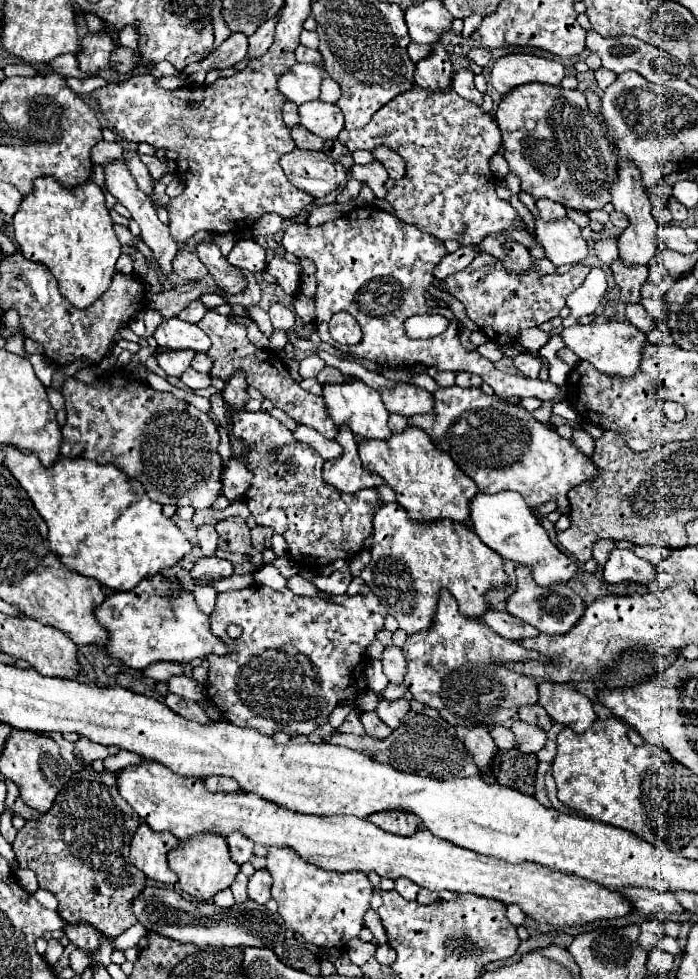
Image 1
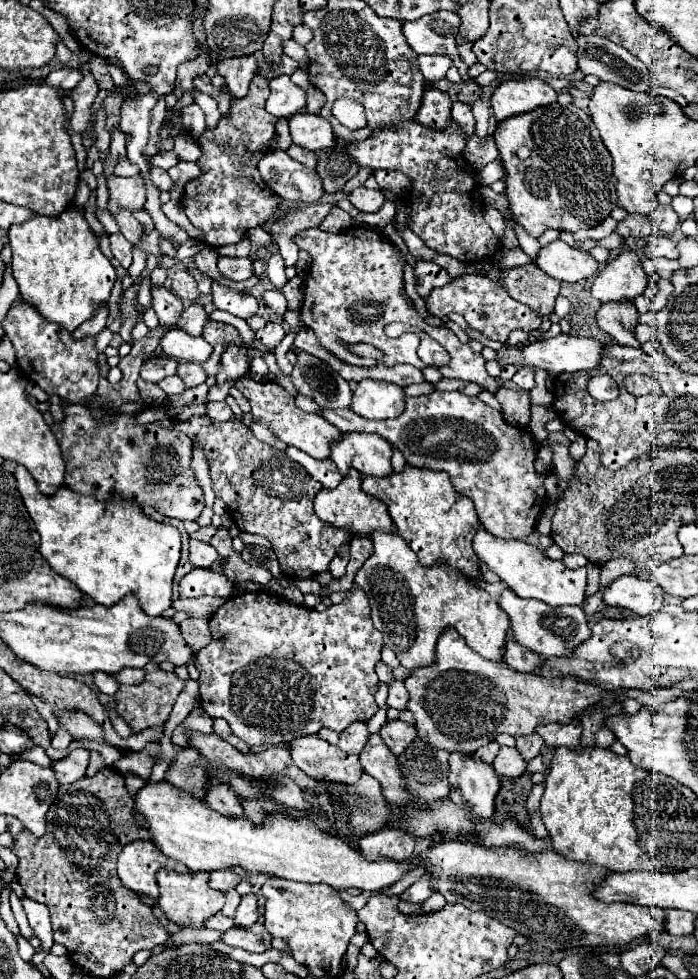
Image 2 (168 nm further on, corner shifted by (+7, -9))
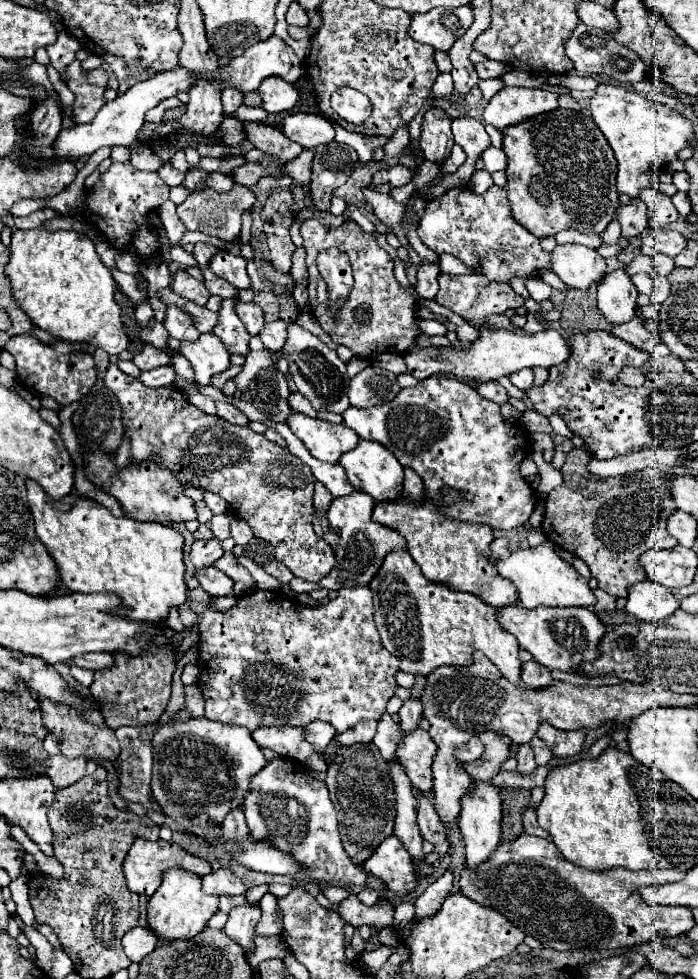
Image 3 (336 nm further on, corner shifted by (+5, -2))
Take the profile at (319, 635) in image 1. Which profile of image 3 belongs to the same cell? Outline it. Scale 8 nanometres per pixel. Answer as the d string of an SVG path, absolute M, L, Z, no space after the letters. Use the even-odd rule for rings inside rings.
M196 587L192 591L188 591L188 597L192 599L192 609L202 617L200 617L200 657L198 657L198 669L200 669L200 679L198 679L198 687L202 689L204 701L206 701L206 717L212 721L220 721L224 725L240 725L246 727L248 731L256 731L256 727L278 727L278 725L292 725L292 727L306 727L308 723L322 719L328 721L338 733L346 731L348 727L354 727L360 721L378 721L382 717L382 713L386 711L386 703L388 699L394 695L394 687L396 687L396 679L394 673L398 671L398 659L388 653L384 649L384 645L380 643L380 635L376 631L374 619L372 619L372 591L370 587L344 587L338 591L338 597L332 599L328 605L318 605L318 607L306 607L294 599L282 597L280 591L262 591L256 589L248 595L238 597L236 605L228 611L214 611L208 607L210 595Z

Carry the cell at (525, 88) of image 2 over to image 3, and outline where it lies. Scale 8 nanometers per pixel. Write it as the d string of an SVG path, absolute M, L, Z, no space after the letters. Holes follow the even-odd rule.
M504 87L500 89L484 111L484 123L504 129L508 125L526 121L538 113L546 113L558 107L558 97L546 89Z

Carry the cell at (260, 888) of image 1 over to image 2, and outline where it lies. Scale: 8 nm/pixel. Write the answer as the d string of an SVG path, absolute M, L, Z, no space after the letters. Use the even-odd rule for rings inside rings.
M248 894L242 898L240 906L236 908L234 914L234 928L250 928L258 918L258 904L256 904L256 896Z

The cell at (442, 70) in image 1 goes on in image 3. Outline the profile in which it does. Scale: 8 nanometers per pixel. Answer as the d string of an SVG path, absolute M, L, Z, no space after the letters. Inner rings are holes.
M432 105L424 113L424 121L422 121L420 149L424 153L424 159L442 163L450 155L452 145L454 145L454 139L452 139L450 119L444 109Z

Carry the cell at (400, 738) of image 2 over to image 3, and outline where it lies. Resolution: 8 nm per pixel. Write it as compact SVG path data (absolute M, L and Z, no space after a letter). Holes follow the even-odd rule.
M408 731L404 733L404 739L400 741L400 747L396 749L396 755L400 763L404 765L410 781L420 791L432 789L432 759L436 755L436 743L428 735L428 731Z

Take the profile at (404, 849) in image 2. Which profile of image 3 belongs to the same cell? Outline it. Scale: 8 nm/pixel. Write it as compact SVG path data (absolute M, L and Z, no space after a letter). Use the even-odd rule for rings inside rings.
M390 835L376 847L376 851L366 859L364 869L384 881L394 893L406 895L416 887L412 857L396 835Z

